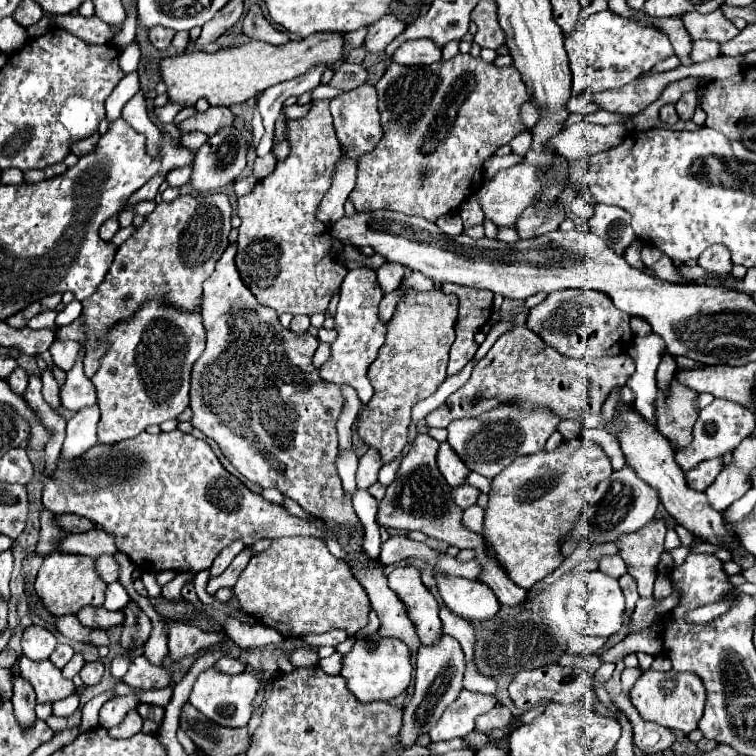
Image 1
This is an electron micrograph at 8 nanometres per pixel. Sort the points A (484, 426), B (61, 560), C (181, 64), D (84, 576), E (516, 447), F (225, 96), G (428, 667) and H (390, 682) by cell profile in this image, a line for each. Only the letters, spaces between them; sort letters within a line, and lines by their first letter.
A E
B D
C F
G
H

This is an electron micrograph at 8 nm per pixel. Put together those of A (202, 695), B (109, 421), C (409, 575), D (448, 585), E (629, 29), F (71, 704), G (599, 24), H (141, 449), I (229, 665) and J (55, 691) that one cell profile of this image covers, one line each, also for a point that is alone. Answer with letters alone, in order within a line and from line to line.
A
B
C
D
E G
F
H
I
J

